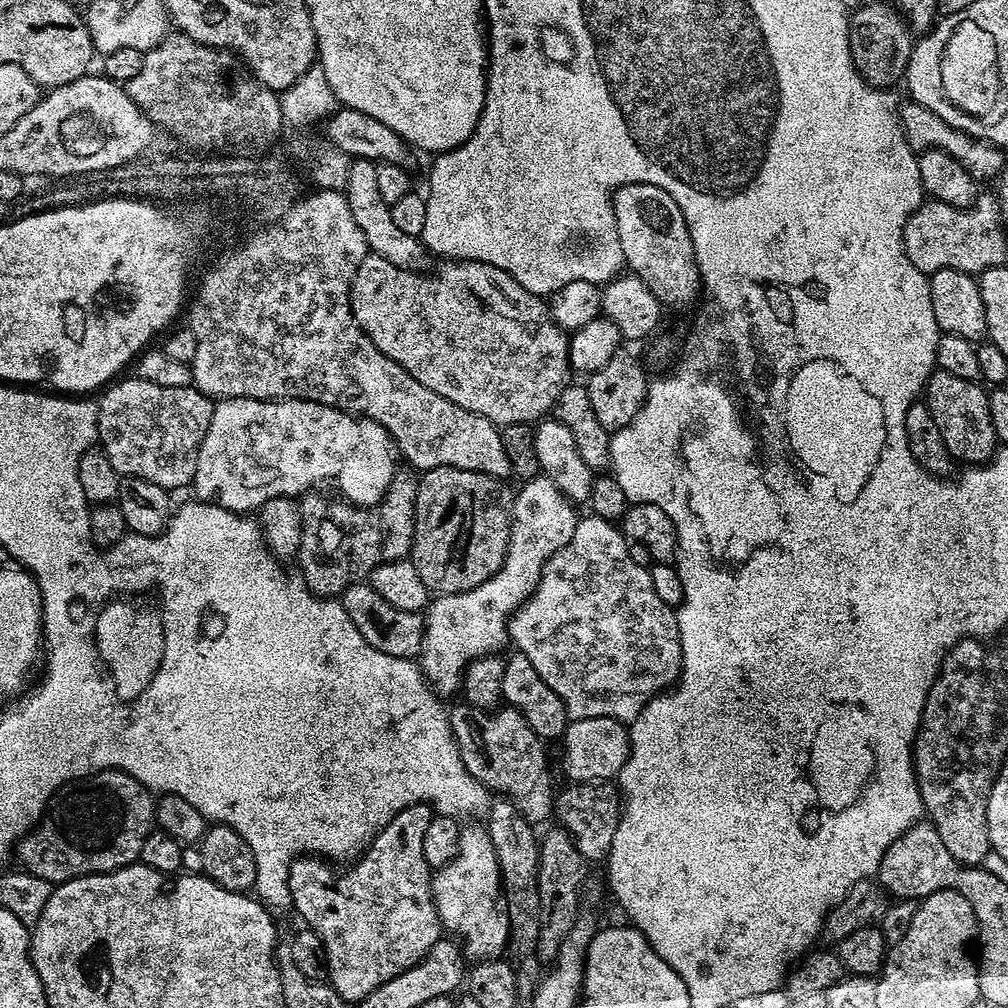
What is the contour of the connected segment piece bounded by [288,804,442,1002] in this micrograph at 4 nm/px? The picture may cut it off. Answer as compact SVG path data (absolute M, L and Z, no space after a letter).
M415 804L399 812L380 829L377 836L372 837L355 861L357 864L346 869L337 880L328 880L332 876L327 868L329 865L315 856L299 857L290 866L288 889L292 895L291 907L296 908L297 914L304 919L303 923L324 940L328 959L327 983L345 1002L366 998L366 994L390 982L390 978L410 970L442 939L440 919L432 901L430 867L426 854L422 854L422 838L426 836L426 826L430 826L433 815L433 809L427 804Z

